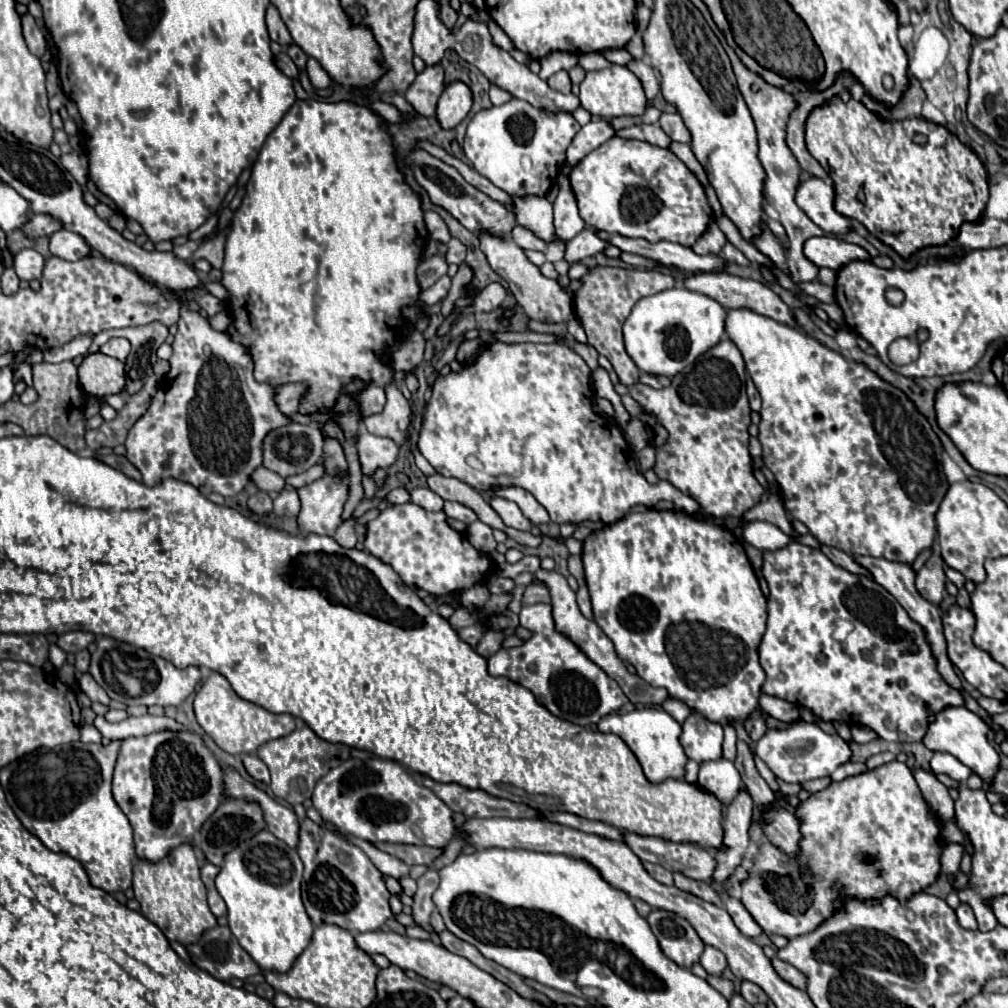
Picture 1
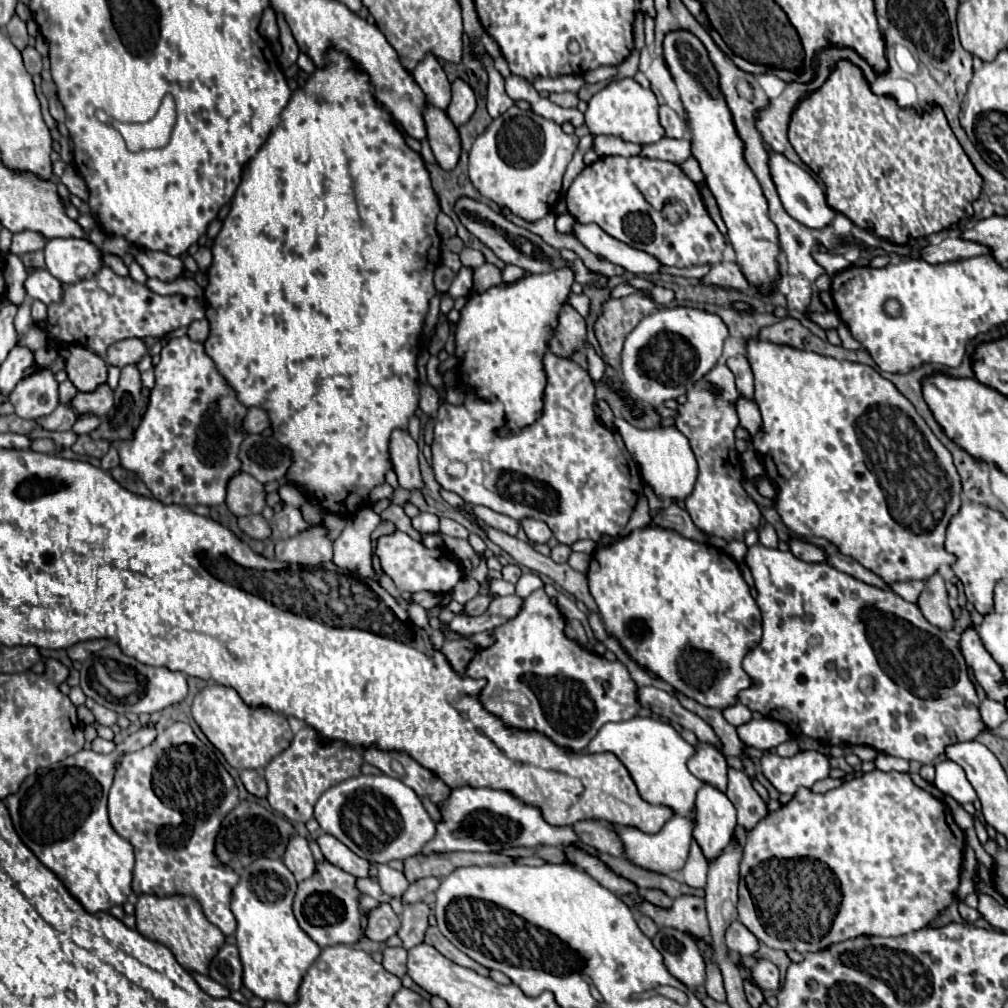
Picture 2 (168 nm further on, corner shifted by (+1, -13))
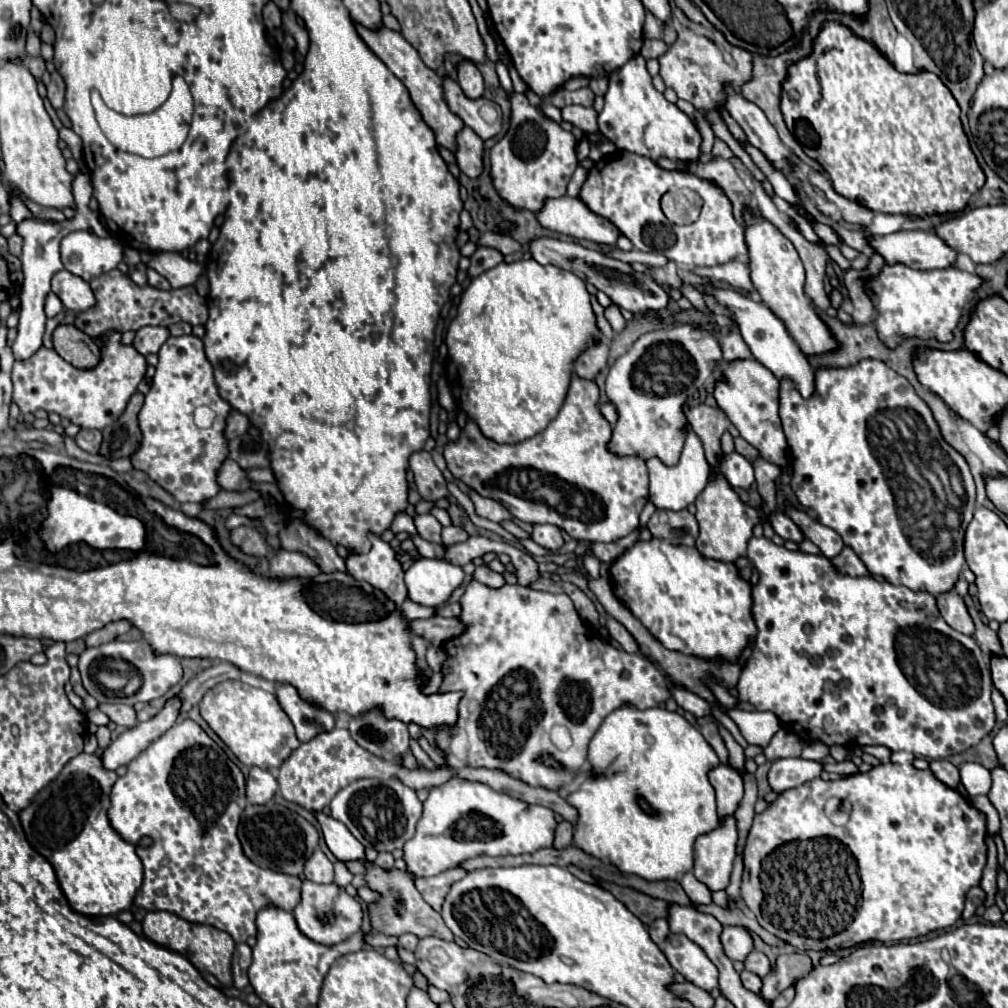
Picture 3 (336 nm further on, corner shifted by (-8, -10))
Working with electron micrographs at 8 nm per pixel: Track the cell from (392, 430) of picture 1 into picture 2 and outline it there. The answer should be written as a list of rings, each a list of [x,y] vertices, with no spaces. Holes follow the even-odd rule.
[[[394,430],[390,440],[390,456],[394,464],[394,472],[398,476],[398,484],[406,490],[424,488],[420,466],[418,466],[418,444],[410,438],[408,432]]]

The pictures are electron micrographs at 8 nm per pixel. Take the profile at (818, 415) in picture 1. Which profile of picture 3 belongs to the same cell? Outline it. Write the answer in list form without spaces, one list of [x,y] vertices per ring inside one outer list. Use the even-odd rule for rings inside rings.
[[[861,359],[851,367],[821,367],[815,369],[815,391],[811,399],[803,399],[789,379],[781,379],[779,417],[791,453],[791,489],[799,505],[815,511],[819,523],[837,531],[845,545],[867,565],[871,575],[885,577],[893,585],[905,585],[913,591],[935,595],[951,591],[965,565],[963,533],[975,509],[975,483],[967,461],[943,441],[931,409],[913,391],[911,383],[875,359]],[[913,469],[915,475],[907,475]],[[951,533],[953,547],[949,547]],[[933,541],[939,541],[939,549],[931,549]]]

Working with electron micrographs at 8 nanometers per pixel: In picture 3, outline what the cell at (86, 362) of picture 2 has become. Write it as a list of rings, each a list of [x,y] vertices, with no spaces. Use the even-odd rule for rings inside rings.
[[[59,325],[53,331],[53,345],[55,351],[73,367],[91,369],[95,367],[95,363],[99,363],[101,349],[89,335],[79,331],[75,325]]]

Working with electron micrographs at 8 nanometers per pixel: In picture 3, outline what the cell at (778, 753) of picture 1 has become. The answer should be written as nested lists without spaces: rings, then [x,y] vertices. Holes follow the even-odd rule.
[[[801,757],[777,759],[769,769],[769,785],[773,791],[783,793],[787,789],[795,789],[811,779],[821,777],[823,765],[819,761],[807,761]]]

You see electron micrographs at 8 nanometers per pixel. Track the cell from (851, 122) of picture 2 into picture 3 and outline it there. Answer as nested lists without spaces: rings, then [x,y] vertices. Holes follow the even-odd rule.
[[[825,23],[823,31],[819,33],[819,37],[815,39],[815,49],[813,53],[791,65],[789,67],[789,77],[783,85],[783,93],[781,93],[781,111],[783,111],[783,117],[785,117],[785,123],[789,127],[789,131],[795,135],[795,139],[801,143],[803,151],[815,159],[831,177],[831,183],[833,183],[833,189],[875,211],[875,213],[885,213],[885,215],[913,215],[913,217],[925,217],[925,215],[943,215],[943,213],[959,213],[967,207],[969,199],[985,185],[985,173],[983,169],[979,167],[977,163],[977,157],[975,153],[971,151],[971,145],[969,145],[969,139],[963,131],[963,125],[961,125],[961,119],[959,119],[959,105],[955,103],[951,91],[947,91],[945,83],[933,75],[933,73],[927,73],[927,71],[921,71],[917,75],[905,75],[905,73],[899,73],[873,45],[865,43],[863,39],[855,37],[847,27],[839,25],[839,23]]]

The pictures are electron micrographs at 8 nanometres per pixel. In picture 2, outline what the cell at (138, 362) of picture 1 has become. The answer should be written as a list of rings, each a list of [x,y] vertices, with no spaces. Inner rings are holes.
[[[136,364],[124,366],[120,374],[120,384],[114,392],[114,408],[110,410],[110,414],[106,414],[110,428],[102,428],[100,424],[90,436],[106,442],[120,442],[132,438],[138,422],[142,420],[142,414],[146,412],[148,396],[150,390],[142,388]]]

